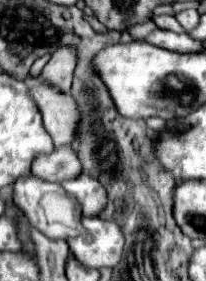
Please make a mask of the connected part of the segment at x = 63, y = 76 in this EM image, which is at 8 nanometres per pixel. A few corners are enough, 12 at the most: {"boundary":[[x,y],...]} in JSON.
{"boundary":[[59,47],[41,77],[69,91],[77,47]]}

